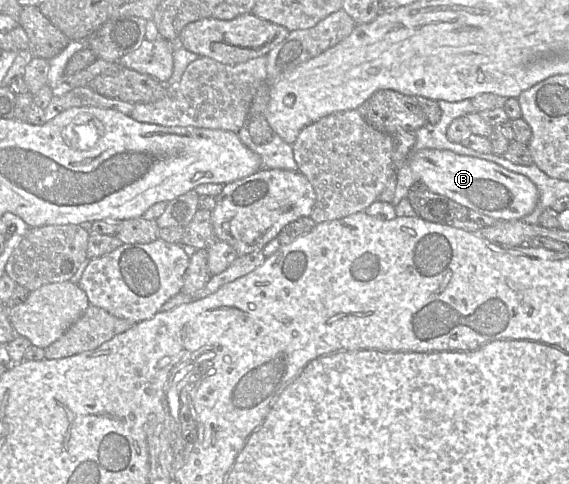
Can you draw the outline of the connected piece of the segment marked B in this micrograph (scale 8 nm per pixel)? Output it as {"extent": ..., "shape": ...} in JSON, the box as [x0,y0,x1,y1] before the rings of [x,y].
{"extent":[408,149,539,221],"shape":[[[422,149],[410,154],[408,164],[415,174],[417,182],[426,185],[432,192],[443,195],[469,210],[490,216],[497,221],[520,220],[535,209],[539,200],[538,189],[529,178],[481,158],[459,155],[450,150]]]}

